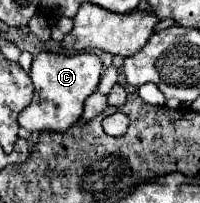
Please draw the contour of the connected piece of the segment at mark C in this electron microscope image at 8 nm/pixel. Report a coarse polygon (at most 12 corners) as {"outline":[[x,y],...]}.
{"outline":[[41,51],[33,101],[31,133],[65,131],[101,79],[95,53]]}

